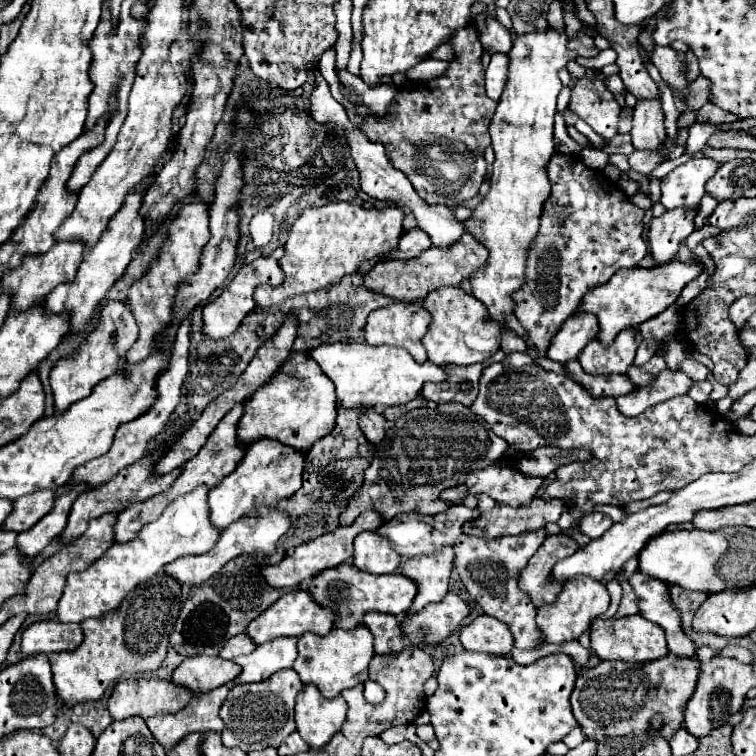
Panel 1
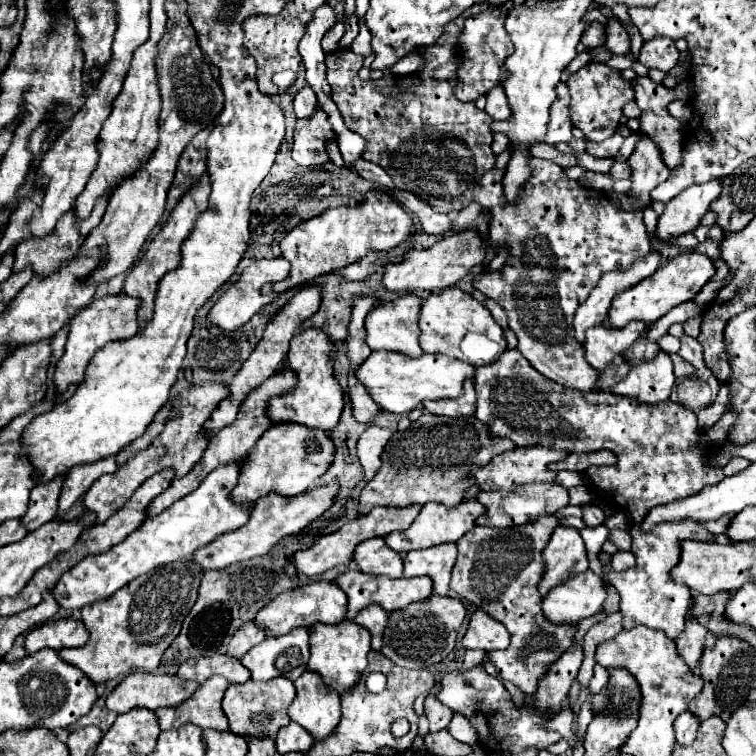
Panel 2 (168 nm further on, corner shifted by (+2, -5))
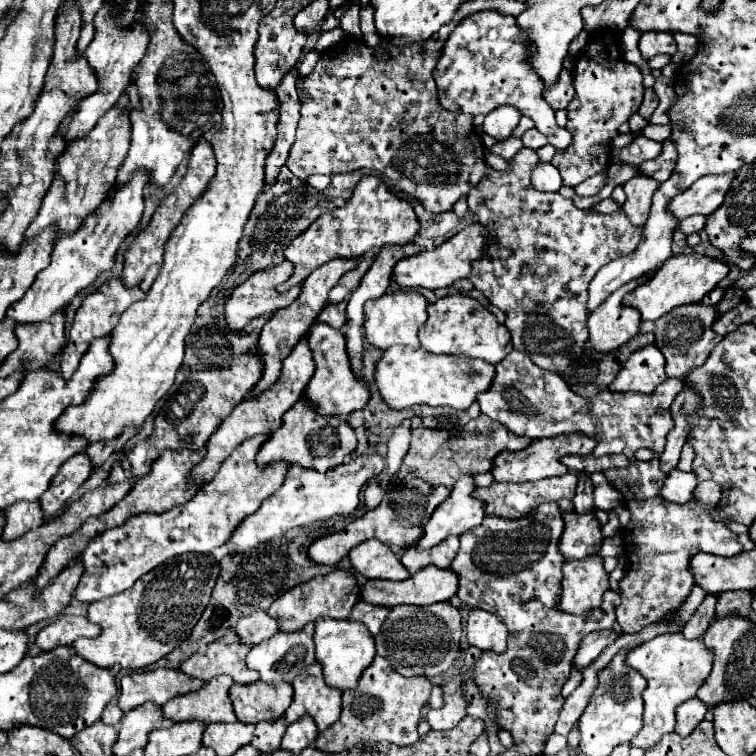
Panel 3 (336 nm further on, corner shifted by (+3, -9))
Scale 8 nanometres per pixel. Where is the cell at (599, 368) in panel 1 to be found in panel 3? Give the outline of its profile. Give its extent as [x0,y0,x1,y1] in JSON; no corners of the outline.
[586,275,650,355]

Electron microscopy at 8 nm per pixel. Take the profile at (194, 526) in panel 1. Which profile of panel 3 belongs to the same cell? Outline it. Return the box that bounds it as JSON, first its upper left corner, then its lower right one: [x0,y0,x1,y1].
[74,435,288,603]

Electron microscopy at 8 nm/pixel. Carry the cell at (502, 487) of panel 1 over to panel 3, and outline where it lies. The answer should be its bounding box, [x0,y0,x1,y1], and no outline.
[492,435,596,483]

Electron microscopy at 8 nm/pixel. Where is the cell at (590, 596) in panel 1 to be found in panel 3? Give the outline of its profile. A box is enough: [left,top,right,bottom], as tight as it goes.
[558,555,608,615]

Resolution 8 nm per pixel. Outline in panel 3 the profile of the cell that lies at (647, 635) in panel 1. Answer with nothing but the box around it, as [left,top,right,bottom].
[626,633,712,749]

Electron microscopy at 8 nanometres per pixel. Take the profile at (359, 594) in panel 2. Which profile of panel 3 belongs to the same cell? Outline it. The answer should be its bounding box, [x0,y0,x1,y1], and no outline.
[360,567,458,607]

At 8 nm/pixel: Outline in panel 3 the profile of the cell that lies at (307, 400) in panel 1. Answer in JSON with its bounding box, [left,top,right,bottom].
[304,323,370,417]

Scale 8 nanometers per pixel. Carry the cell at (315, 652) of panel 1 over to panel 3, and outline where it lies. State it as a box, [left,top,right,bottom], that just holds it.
[314,619,376,691]

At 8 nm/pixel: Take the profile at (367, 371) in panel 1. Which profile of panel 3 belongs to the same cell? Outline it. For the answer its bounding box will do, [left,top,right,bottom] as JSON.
[376,347,494,409]

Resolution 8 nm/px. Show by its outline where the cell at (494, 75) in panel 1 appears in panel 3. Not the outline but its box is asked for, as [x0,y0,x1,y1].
[484,107,520,141]

